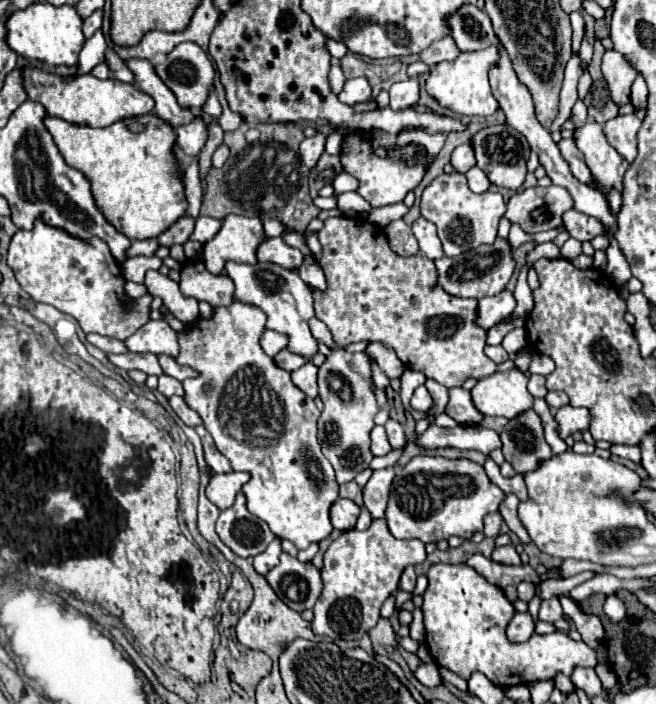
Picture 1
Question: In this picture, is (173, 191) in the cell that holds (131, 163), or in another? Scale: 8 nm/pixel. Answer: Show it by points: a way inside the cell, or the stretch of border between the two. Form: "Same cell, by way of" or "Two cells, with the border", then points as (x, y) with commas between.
Same cell, by way of (165, 186)

